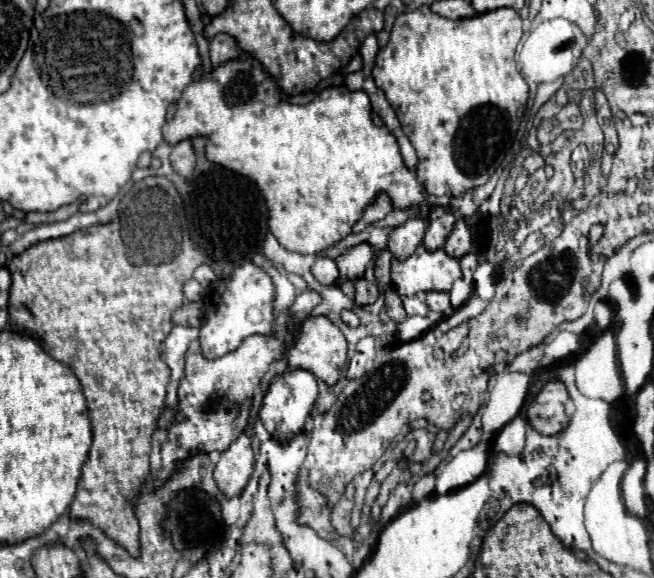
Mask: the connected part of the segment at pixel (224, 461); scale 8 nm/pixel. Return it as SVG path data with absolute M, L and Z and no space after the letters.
M240 434L230 444L230 448L222 452L214 470L214 480L226 498L234 498L242 494L252 472L254 472L254 454L250 438L246 434Z

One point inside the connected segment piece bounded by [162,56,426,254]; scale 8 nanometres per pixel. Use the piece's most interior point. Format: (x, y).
(319, 165)

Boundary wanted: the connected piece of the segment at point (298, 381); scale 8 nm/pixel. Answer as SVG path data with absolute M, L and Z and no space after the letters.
M286 370L284 374L272 378L272 384L264 396L262 408L260 408L260 420L264 428L272 434L276 440L290 440L296 436L296 432L304 430L304 422L310 416L312 408L318 400L318 384L316 378L306 370Z

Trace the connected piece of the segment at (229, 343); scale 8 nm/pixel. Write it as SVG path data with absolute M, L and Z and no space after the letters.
M244 262L232 272L230 278L216 282L208 292L206 302L206 316L200 328L200 344L206 358L218 358L236 350L240 342L252 334L272 332L274 284L270 276L252 262Z

